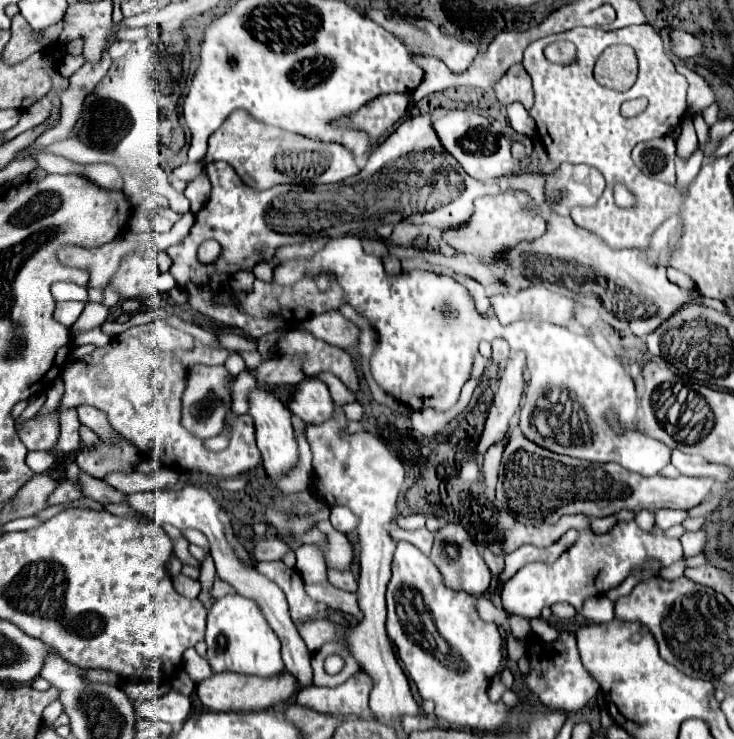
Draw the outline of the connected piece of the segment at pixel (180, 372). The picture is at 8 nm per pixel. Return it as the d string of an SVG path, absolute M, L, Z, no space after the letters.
M161 320L125 330L107 346L95 348L93 354L75 360L65 368L65 394L61 404L53 412L17 422L19 440L27 450L55 450L59 440L57 428L61 410L89 404L107 412L111 426L135 448L139 448L143 460L157 460L167 468L173 464L179 472L203 472L215 478L235 478L247 470L253 470L257 464L261 464L261 452L255 444L253 420L247 414L237 416L233 410L227 412L225 426L231 428L231 440L229 448L221 452L207 450L201 438L193 436L181 426L181 396L185 392L189 372L183 366L181 356L177 356L177 350L189 352L191 342L195 342L191 334L181 332Z

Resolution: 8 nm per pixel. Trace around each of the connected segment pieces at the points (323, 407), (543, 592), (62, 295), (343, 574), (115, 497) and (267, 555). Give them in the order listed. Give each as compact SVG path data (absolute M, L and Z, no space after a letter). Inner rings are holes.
M305 378L299 382L293 394L287 398L287 406L295 416L309 424L321 424L329 420L335 408L327 384L319 378Z
M635 520L617 522L605 534L597 534L587 526L579 530L577 542L553 564L531 562L525 564L513 578L509 578L501 588L501 602L507 614L523 618L539 618L543 608L557 602L567 602L579 612L587 598L595 598L617 588L629 574L641 570L645 562L657 560L661 566L671 566L681 558L681 542L665 536L659 526L653 526L653 530L645 532Z
M57 282L57 284L51 286L51 292L53 292L55 300L81 300L81 302L89 302L87 288L81 288L77 284Z
M327 568L327 578L333 586L347 590L347 592L355 592L357 590L357 582L351 574L351 570L337 570L337 568Z
M81 474L79 484L81 484L83 494L93 500L99 500L103 504L127 504L127 494L111 488L107 482L103 482L99 478L93 478L89 474Z
M263 538L255 544L253 548L253 560L261 562L261 560L279 560L285 552L289 550L289 546L279 540L279 538Z

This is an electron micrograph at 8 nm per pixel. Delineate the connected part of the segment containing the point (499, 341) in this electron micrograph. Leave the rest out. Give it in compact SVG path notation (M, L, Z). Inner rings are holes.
M496 338L491 343L492 360L499 365L499 377L501 377L506 362L509 358L510 348L508 343L502 338Z

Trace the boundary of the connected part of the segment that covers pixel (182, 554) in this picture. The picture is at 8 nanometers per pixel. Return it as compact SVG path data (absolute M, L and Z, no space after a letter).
M181 536L181 538L177 538L175 542L173 542L173 552L175 552L175 556L181 560L181 562L189 562L189 564L195 564L195 566L199 566L199 562L187 552L187 546L189 546L189 542Z

